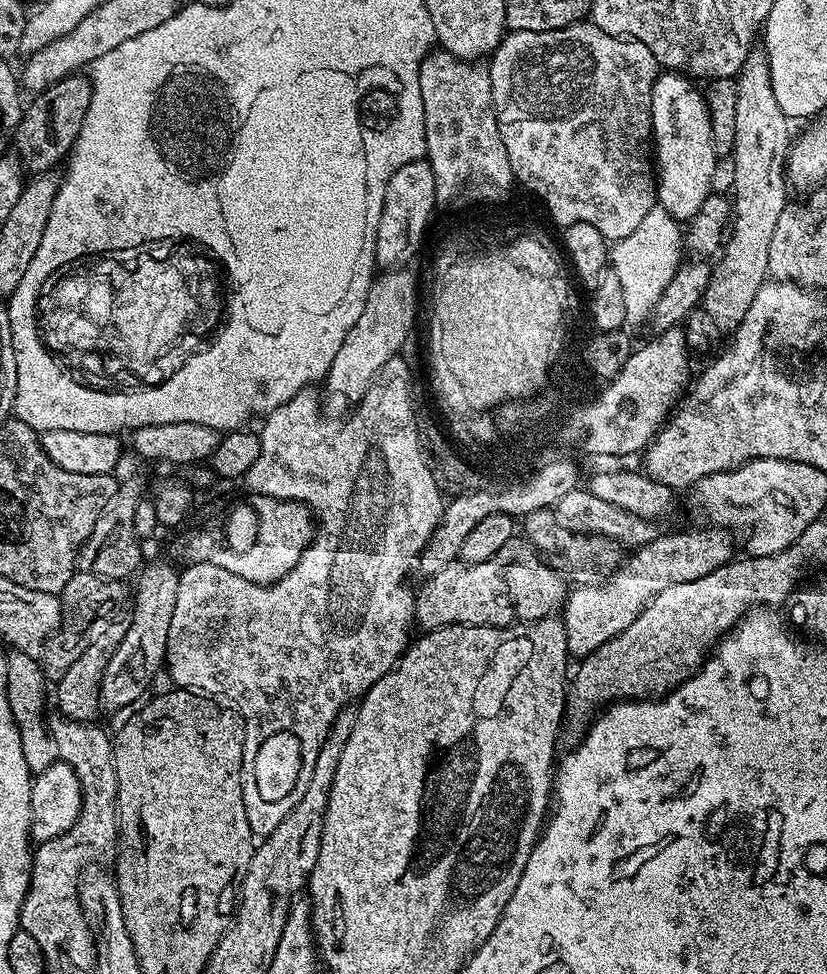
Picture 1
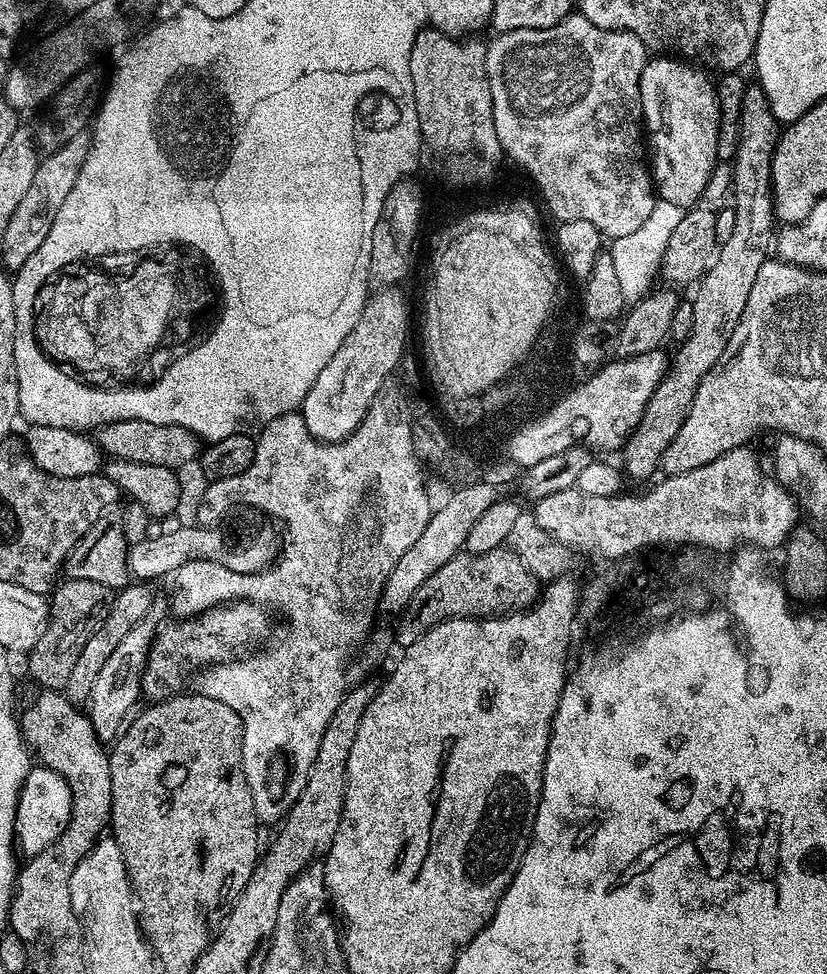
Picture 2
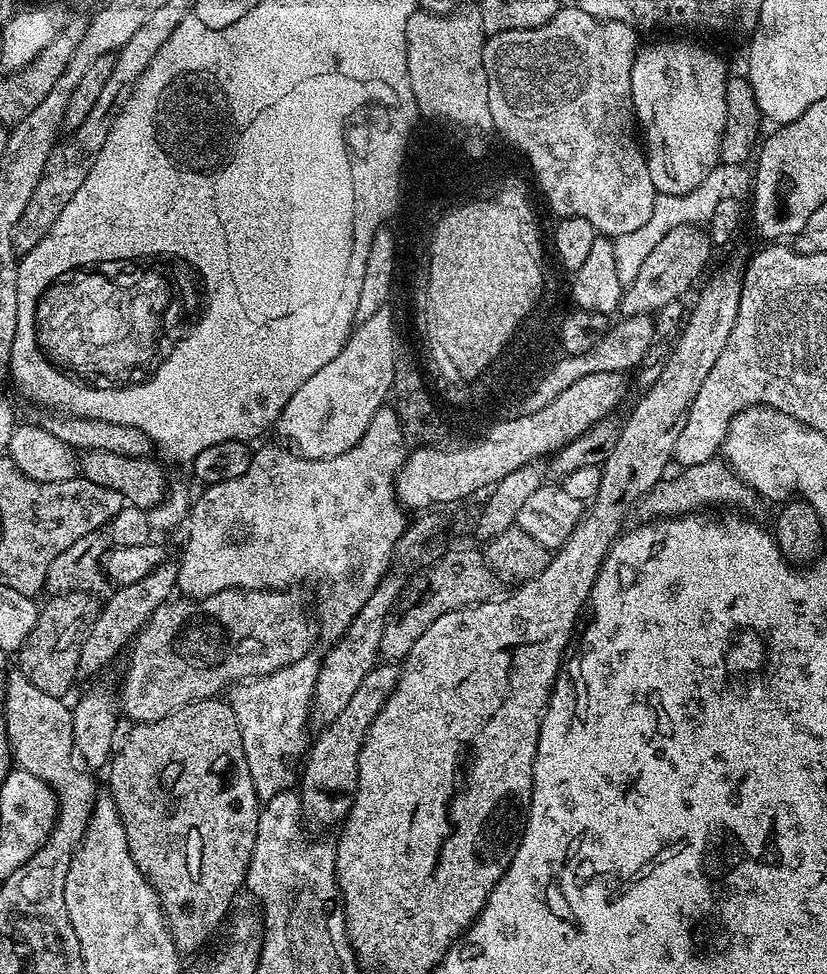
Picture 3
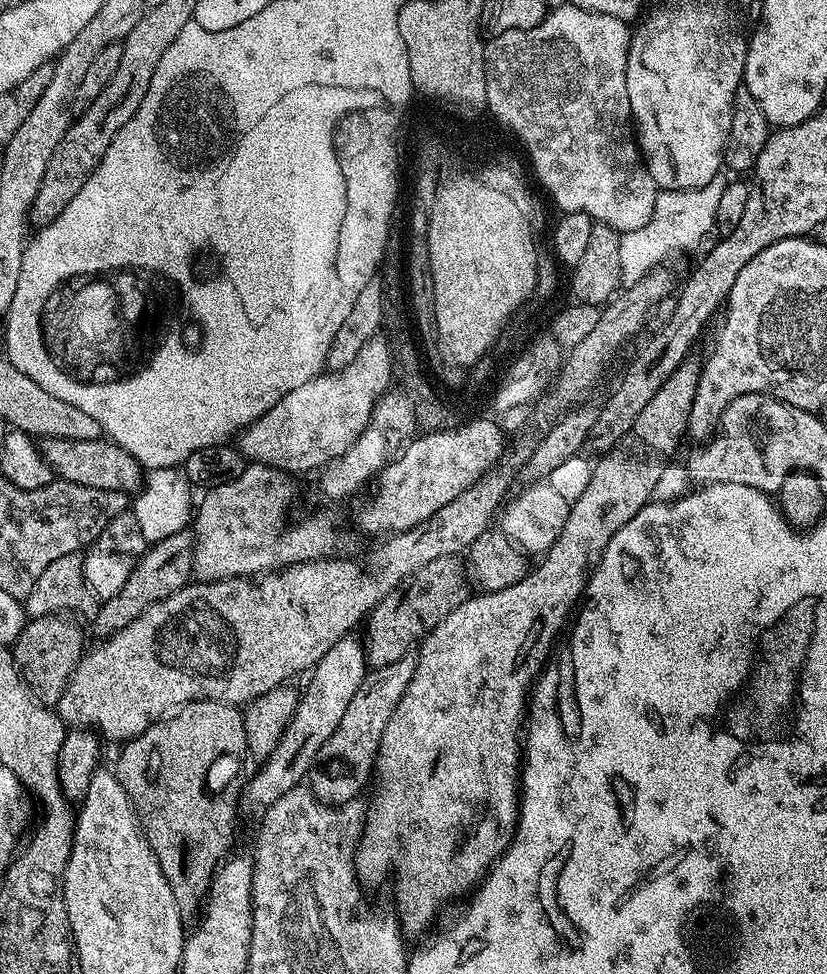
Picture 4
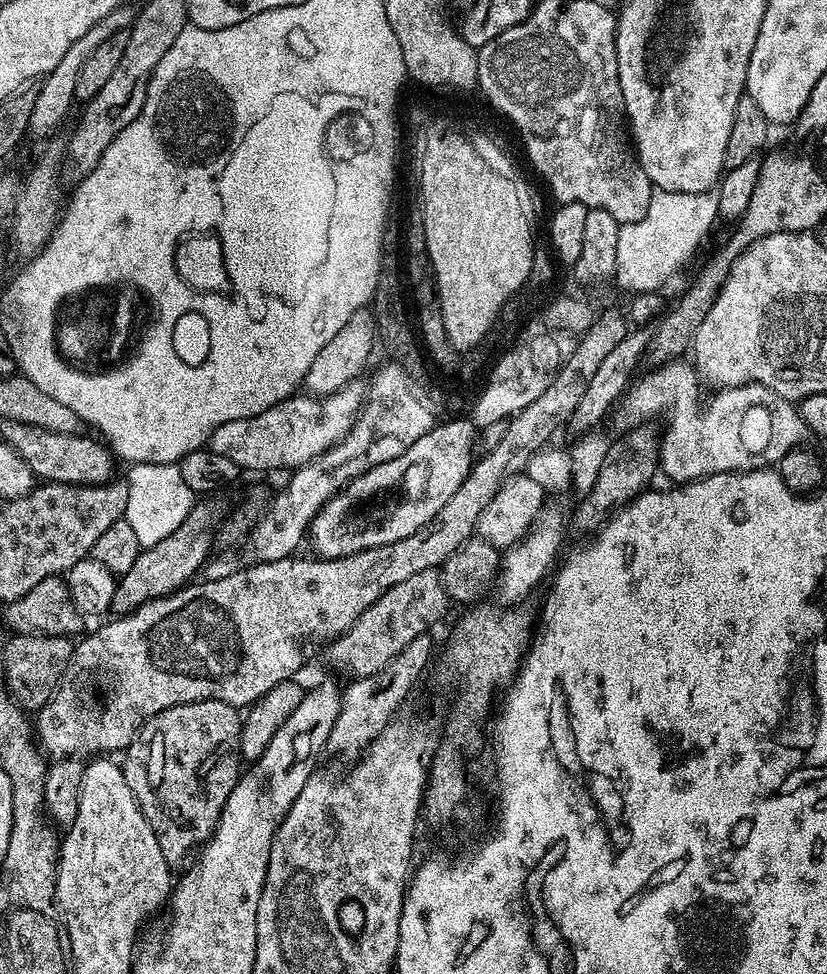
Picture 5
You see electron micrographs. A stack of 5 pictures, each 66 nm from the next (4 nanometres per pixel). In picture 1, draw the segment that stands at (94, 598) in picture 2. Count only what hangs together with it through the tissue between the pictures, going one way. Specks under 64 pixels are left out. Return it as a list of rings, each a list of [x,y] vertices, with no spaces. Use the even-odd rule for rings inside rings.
[[[77,570],[58,595],[60,597],[60,626],[48,637],[38,657],[45,677],[52,682],[60,680],[62,674],[66,674],[66,670],[70,670],[70,666],[78,662],[82,650],[86,650],[86,646],[90,646],[90,642],[94,642],[94,638],[98,638],[98,634],[106,630],[111,620],[121,615],[120,607],[123,606],[124,599],[126,599],[125,604],[129,599],[130,588],[123,580],[107,580],[98,574]]]

